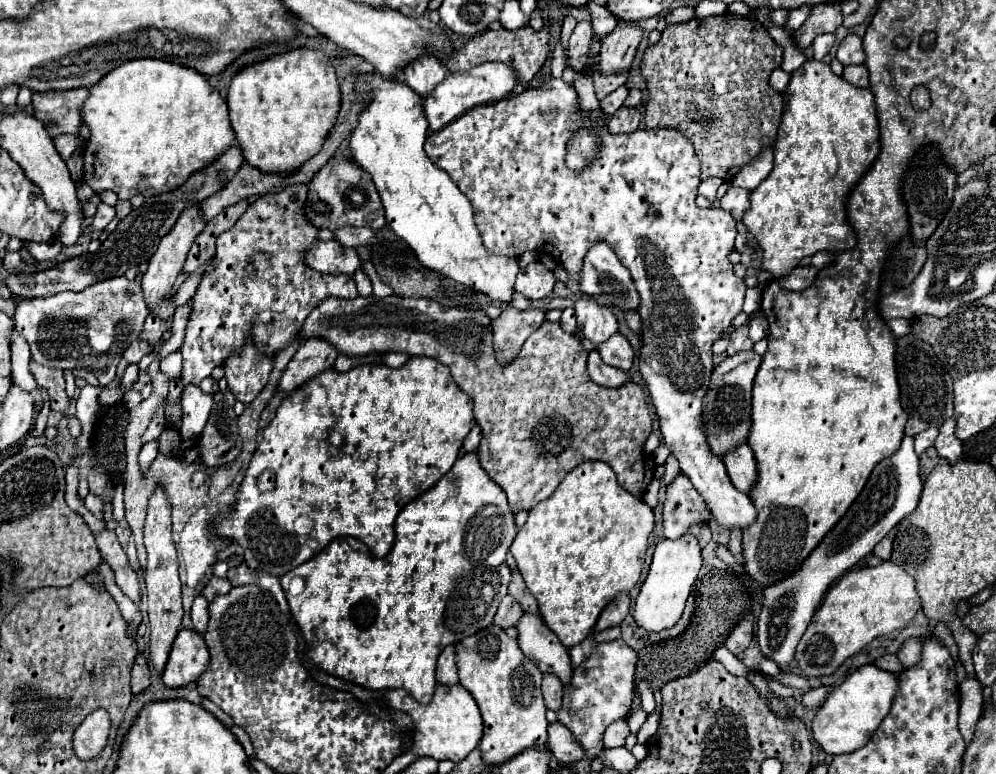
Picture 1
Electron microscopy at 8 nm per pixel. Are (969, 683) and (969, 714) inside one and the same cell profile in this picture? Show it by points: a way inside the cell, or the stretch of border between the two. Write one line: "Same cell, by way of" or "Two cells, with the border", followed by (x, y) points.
Same cell, by way of (966, 699)

